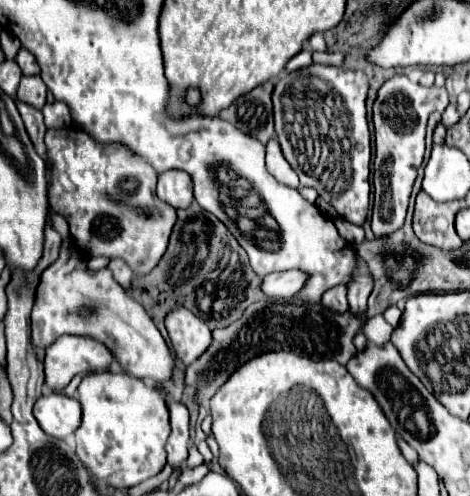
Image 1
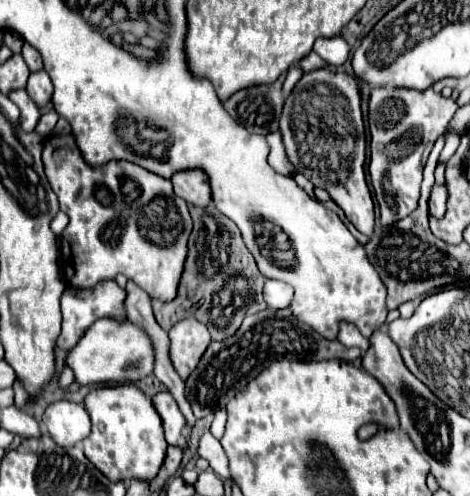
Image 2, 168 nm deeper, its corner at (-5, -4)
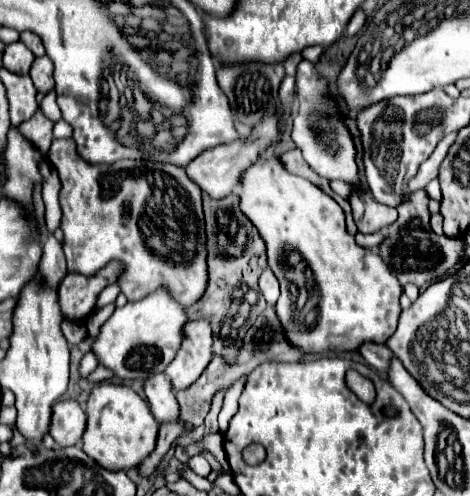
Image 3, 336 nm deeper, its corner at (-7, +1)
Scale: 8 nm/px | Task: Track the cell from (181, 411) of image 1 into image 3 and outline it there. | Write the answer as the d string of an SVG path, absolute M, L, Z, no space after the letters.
M166 374L150 376L144 382L144 394L148 398L150 410L158 422L180 422L180 404L176 400L176 394L172 390L170 380Z

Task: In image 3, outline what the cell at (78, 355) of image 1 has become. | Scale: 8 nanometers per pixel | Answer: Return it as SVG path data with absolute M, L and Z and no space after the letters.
M156 290L144 300L128 302L116 308L114 314L100 326L100 332L92 344L92 352L98 364L112 370L114 376L124 380L146 380L152 374L164 372L180 348L180 330L186 322L184 308L176 304L166 290Z

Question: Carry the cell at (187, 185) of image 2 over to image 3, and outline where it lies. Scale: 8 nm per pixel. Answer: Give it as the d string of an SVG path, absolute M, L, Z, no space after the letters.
M278 114L270 116L268 120L262 120L260 124L254 126L254 132L250 138L246 138L246 142L232 142L232 144L222 144L216 148L210 148L206 152L202 152L200 156L196 156L188 166L186 166L186 174L188 178L202 190L206 192L210 198L224 198L230 192L236 192L238 188L238 180L240 180L240 172L256 162L256 156L260 152L264 152L266 148L274 146L280 140L278 136Z

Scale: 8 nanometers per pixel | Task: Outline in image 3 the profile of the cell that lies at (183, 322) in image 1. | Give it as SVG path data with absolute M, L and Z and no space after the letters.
M206 320L186 322L182 328L182 346L168 364L166 374L174 390L184 390L198 380L212 360L212 330Z

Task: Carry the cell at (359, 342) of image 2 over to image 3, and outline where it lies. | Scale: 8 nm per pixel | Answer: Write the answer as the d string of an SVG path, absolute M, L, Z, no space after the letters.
M362 342L358 350L360 350L360 354L362 354L362 358L366 360L368 366L376 368L378 372L386 372L386 368L388 368L388 364L390 364L390 358L392 358L392 352L388 350L386 344Z

